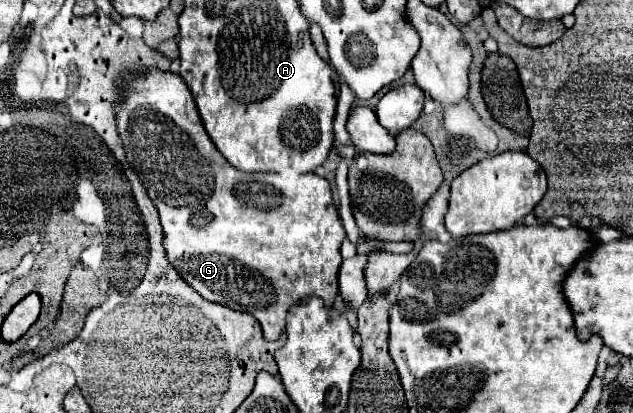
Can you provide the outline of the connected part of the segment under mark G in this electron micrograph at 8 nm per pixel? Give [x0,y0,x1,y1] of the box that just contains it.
[116,69,344,341]

